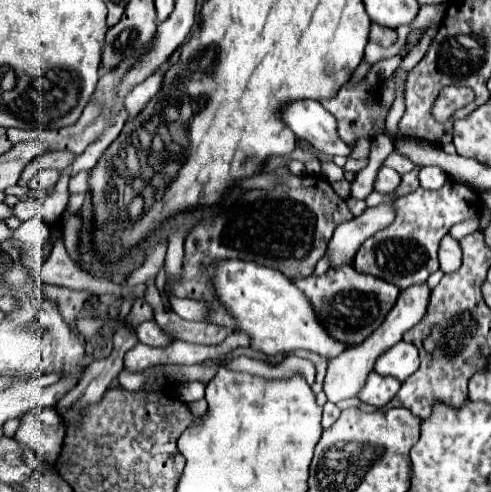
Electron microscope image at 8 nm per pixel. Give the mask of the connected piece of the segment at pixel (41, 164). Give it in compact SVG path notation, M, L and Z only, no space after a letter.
M56 150L56 152L44 152L44 154L40 154L38 158L34 158L24 168L18 186L26 186L40 170L46 170L46 168L60 168L60 170L64 170L64 168L68 168L72 164L74 158L76 158L76 154L72 154L68 150Z

